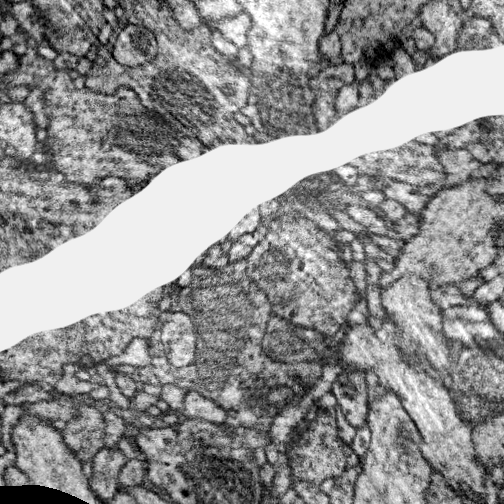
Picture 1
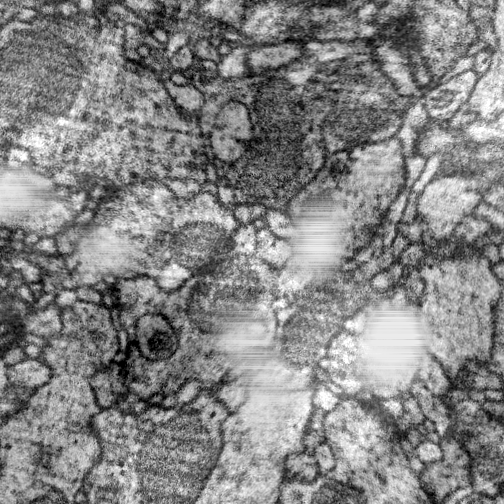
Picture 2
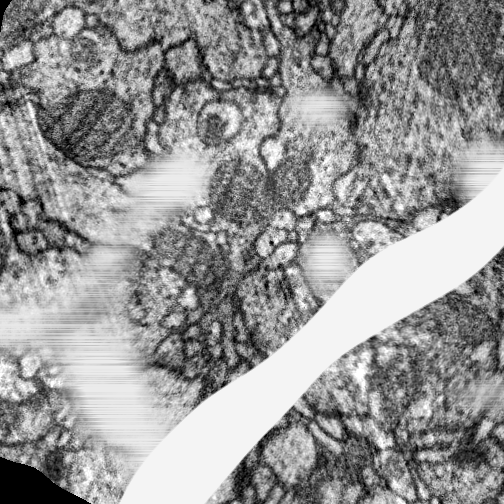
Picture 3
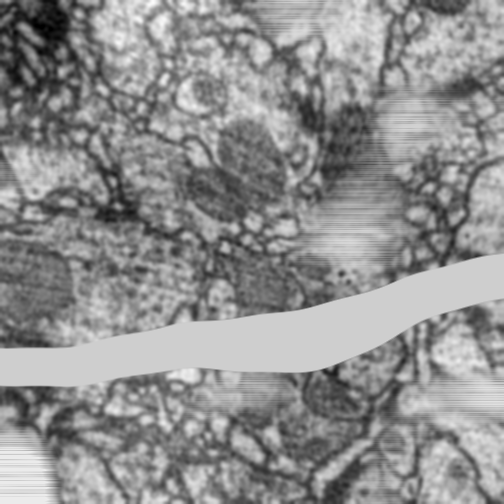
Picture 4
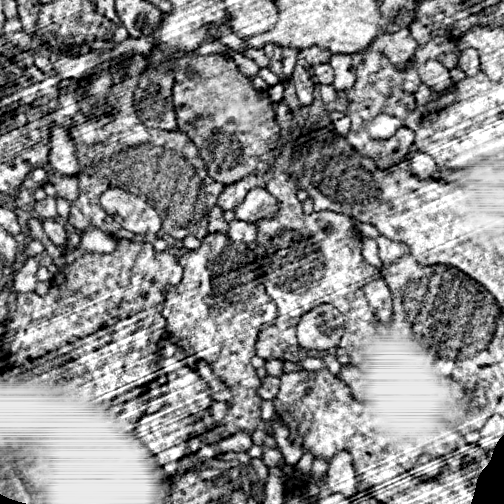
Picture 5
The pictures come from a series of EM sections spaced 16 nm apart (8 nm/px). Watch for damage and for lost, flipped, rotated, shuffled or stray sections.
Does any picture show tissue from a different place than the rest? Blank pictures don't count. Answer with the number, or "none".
none

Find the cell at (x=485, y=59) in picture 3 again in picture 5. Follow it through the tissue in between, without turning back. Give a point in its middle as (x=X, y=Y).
(x=73, y=358)

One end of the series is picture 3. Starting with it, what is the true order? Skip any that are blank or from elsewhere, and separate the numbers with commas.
3, 2, 4, 1, 5

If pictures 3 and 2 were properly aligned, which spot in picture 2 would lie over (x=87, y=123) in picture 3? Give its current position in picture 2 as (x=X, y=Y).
(x=172, y=465)

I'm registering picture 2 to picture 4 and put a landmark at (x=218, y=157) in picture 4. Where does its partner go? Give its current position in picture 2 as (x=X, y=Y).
(x=191, y=286)

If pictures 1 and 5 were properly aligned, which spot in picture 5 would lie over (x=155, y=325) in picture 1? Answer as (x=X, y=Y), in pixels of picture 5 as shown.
(x=135, y=242)

